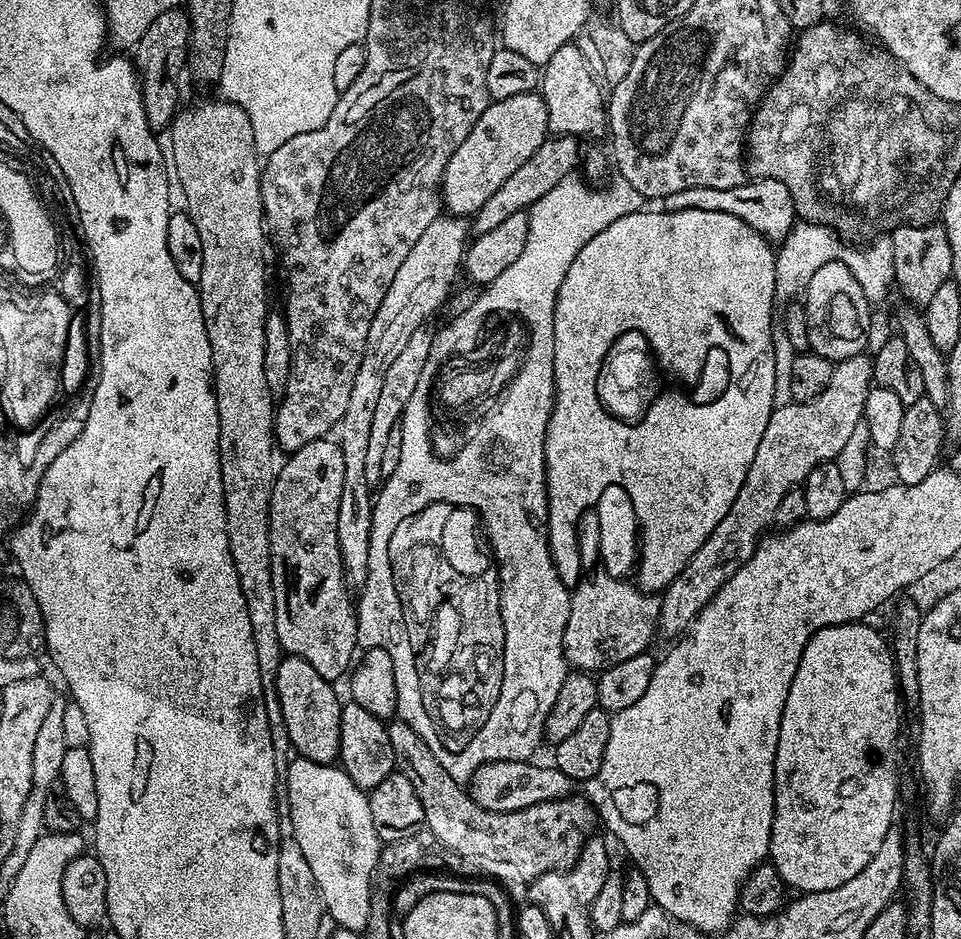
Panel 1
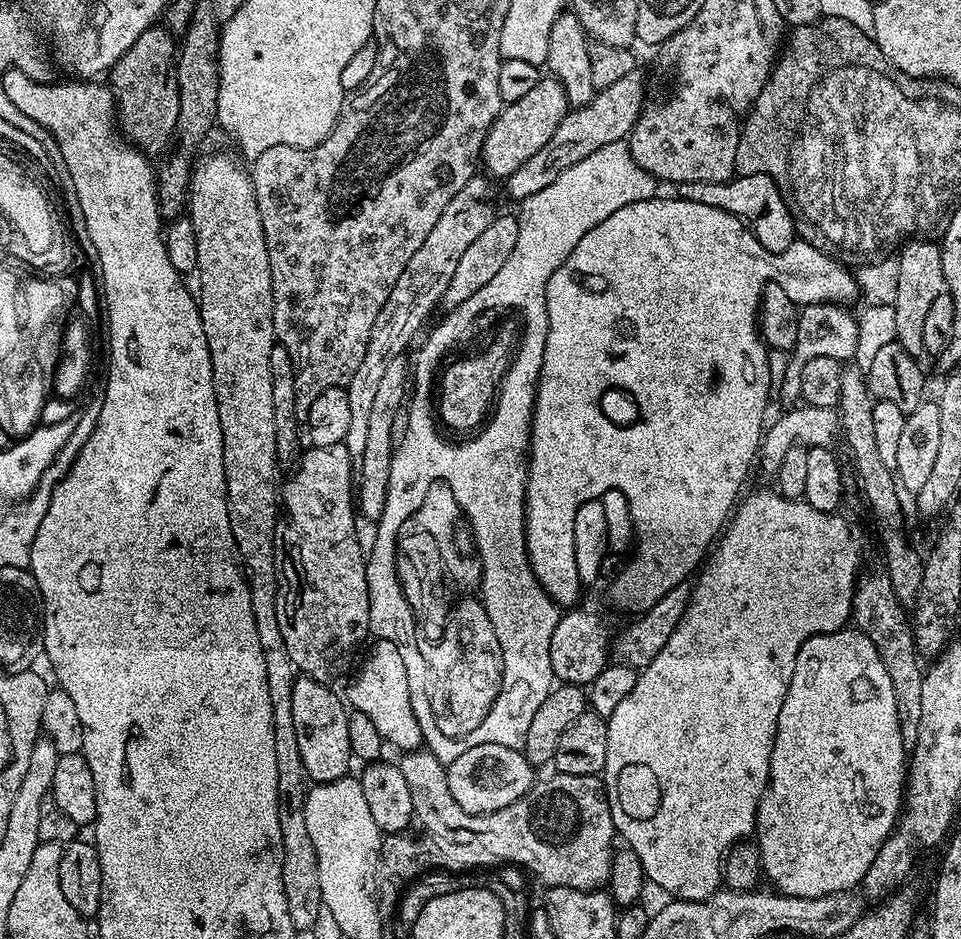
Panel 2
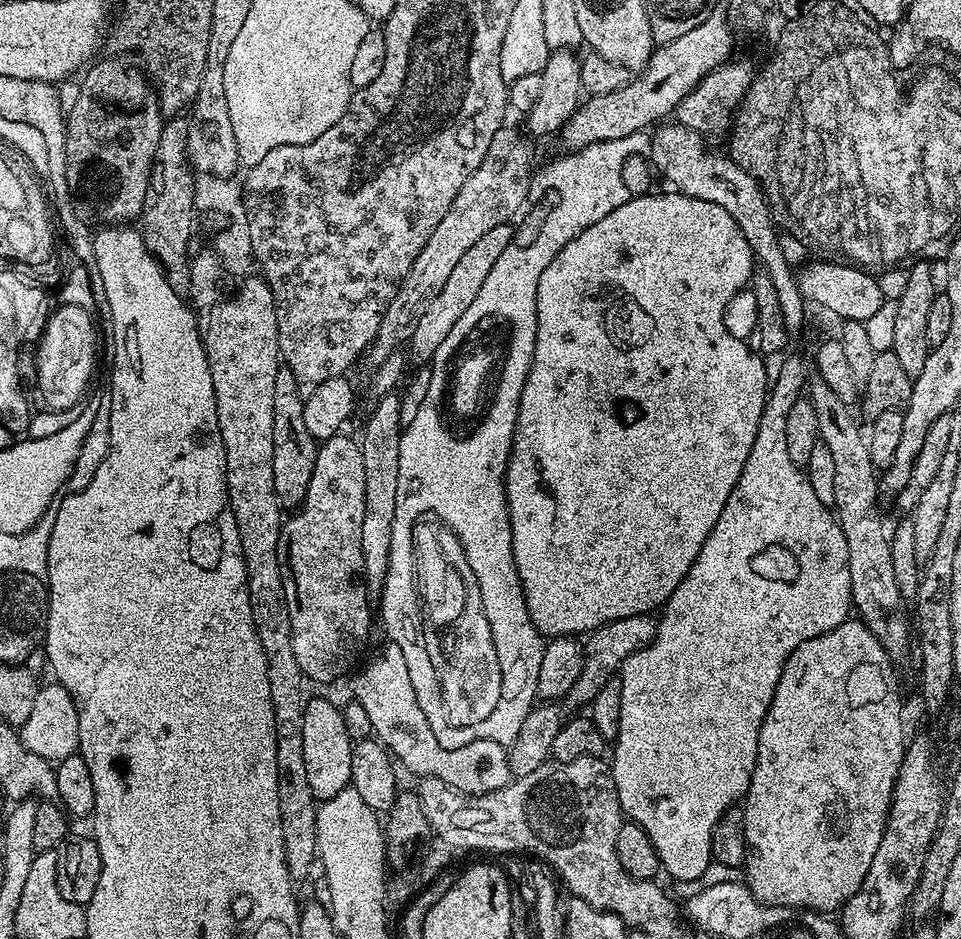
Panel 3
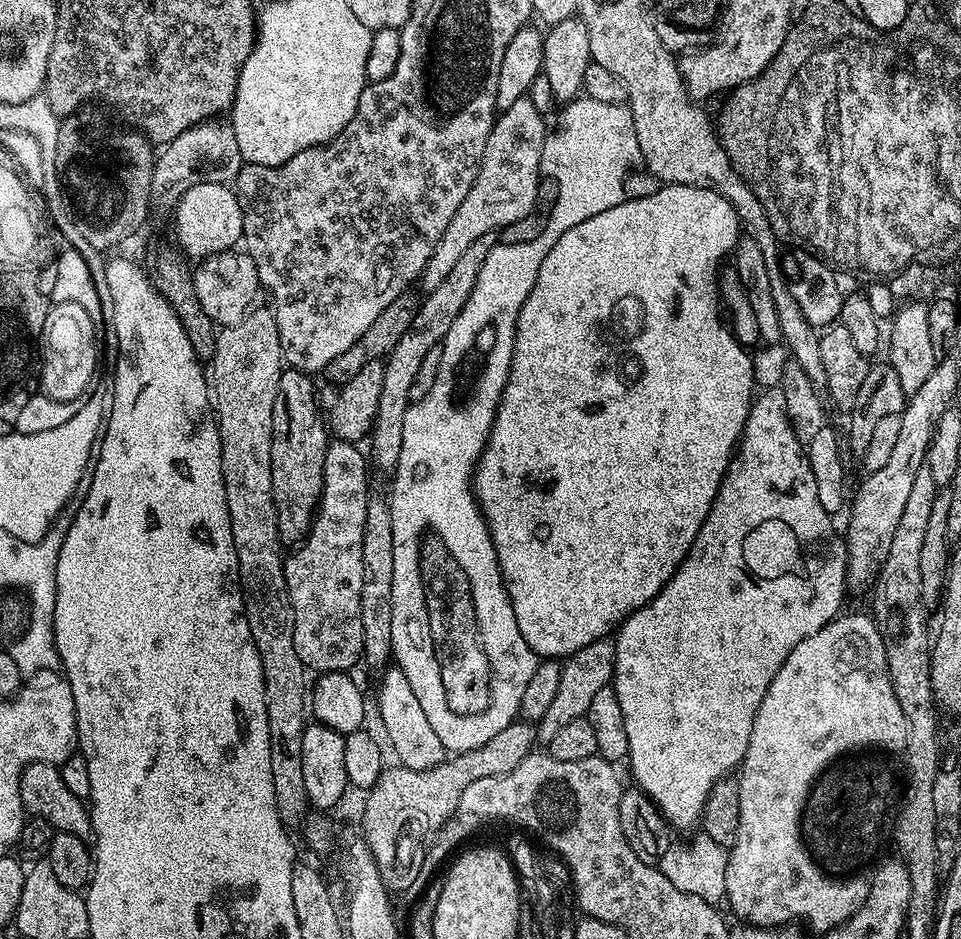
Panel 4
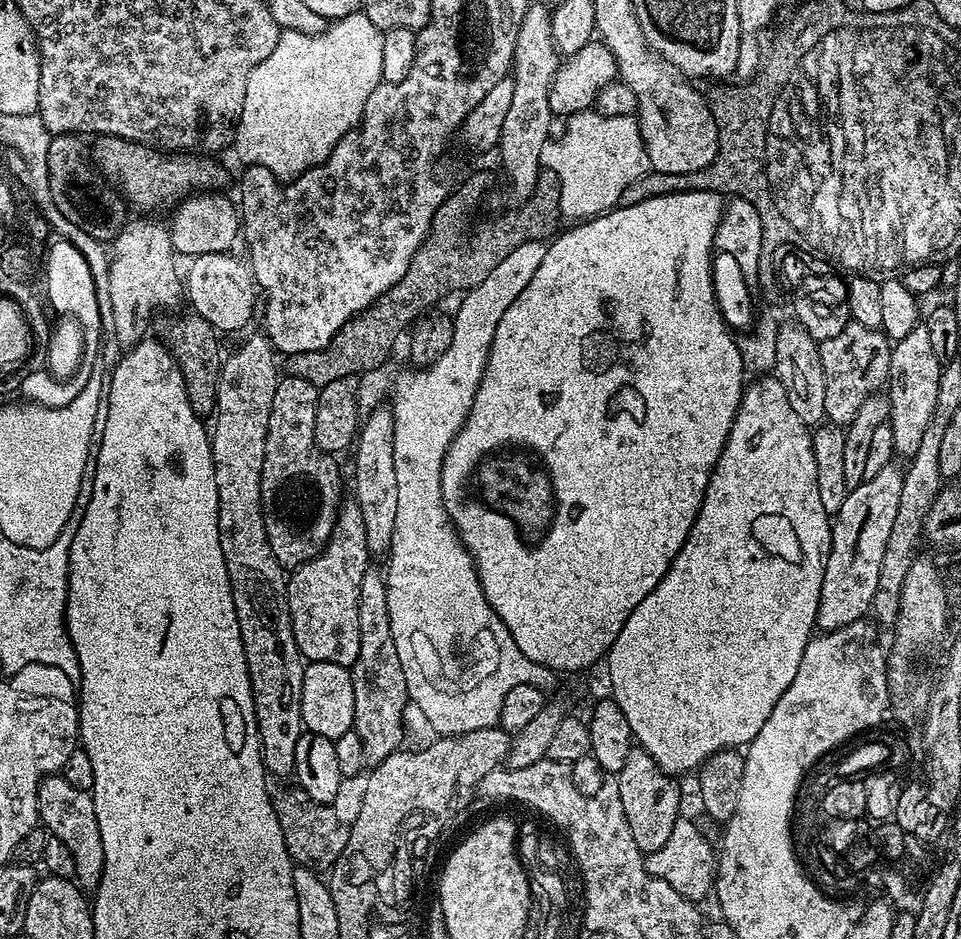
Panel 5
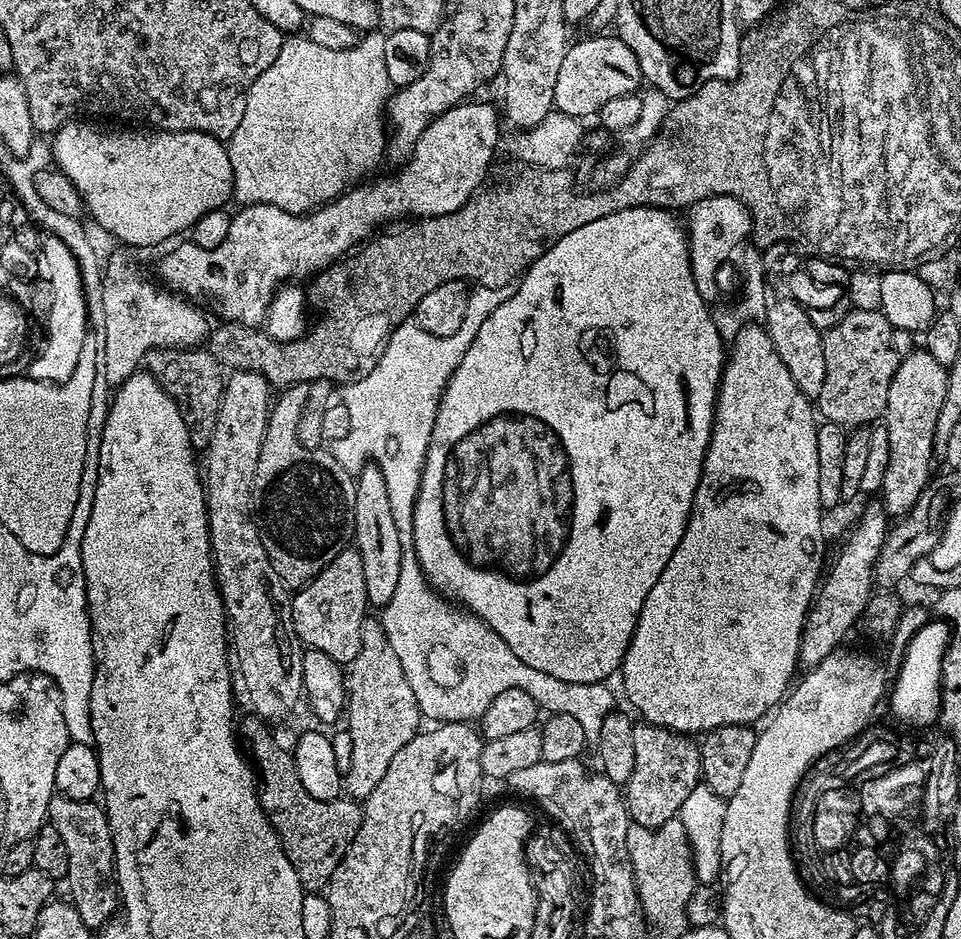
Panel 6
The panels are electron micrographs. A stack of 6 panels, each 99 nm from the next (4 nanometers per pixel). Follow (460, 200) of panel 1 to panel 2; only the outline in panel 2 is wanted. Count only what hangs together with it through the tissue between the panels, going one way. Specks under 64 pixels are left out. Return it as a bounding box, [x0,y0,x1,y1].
[480,74,569,178]

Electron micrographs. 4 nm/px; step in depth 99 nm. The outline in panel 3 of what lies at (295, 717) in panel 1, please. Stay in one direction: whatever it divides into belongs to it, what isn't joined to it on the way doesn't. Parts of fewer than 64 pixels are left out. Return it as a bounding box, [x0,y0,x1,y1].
[302,699,353,802]

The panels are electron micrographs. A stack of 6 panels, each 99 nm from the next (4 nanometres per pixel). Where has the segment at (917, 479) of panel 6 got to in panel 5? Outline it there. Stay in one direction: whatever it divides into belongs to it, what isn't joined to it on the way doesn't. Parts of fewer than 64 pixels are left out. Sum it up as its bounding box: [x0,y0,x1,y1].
[886,322,941,458]

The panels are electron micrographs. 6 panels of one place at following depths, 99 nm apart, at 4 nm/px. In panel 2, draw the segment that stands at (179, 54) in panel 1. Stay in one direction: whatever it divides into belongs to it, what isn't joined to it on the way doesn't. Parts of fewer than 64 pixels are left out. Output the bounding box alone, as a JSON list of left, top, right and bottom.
[106,27,178,154]

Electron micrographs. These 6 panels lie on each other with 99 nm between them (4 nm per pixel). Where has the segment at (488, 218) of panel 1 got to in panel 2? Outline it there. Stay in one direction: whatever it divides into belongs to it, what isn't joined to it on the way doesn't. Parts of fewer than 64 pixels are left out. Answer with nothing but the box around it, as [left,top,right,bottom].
[506,70,646,202]

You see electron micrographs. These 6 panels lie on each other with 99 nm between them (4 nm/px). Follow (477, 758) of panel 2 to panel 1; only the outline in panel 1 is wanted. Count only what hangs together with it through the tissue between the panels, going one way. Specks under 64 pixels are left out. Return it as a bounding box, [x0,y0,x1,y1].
[468,760,574,813]

